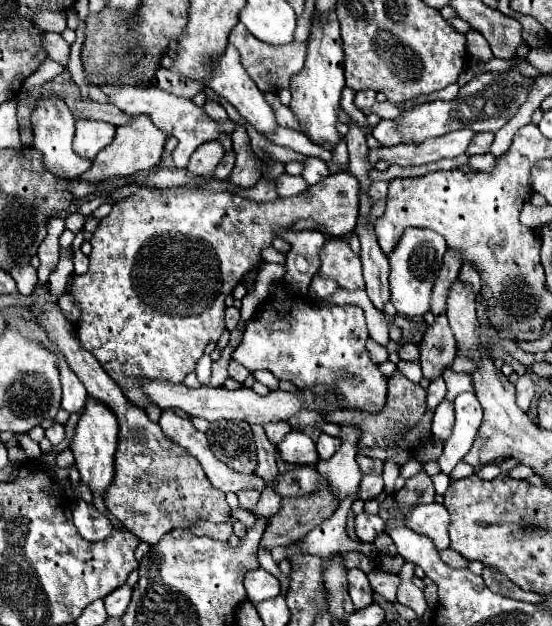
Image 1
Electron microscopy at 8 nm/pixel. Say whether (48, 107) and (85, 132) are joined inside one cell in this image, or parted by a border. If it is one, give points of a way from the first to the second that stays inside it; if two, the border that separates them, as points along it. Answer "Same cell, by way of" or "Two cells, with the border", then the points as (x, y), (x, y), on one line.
Two cells, with the border (77, 120), (76, 135), (74, 136), (73, 142), (74, 152), (76, 152), (76, 154), (78, 154), (78, 156), (81, 156), (83, 159), (91, 161)

